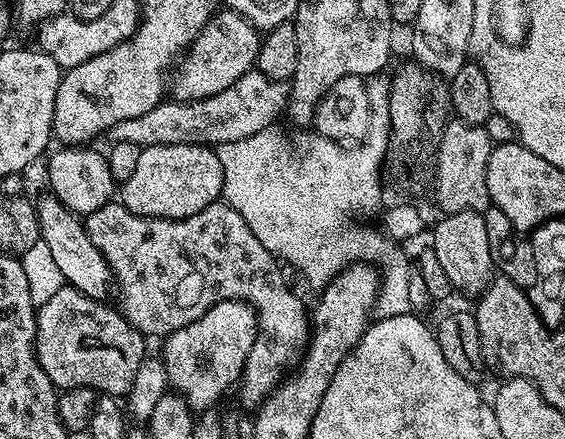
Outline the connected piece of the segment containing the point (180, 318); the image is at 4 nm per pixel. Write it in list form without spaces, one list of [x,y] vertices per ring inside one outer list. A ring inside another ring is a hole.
[[[114,200],[84,215],[83,221],[87,236],[91,236],[91,244],[99,248],[103,260],[111,268],[115,290],[121,293],[121,317],[140,334],[174,334],[179,328],[199,320],[203,312],[220,302],[246,302],[257,313],[257,335],[251,344],[251,352],[247,352],[245,367],[239,379],[243,405],[250,408],[260,406],[286,374],[296,367],[305,347],[309,345],[310,311],[307,306],[305,310],[300,296],[285,283],[277,267],[278,259],[267,248],[263,248],[259,240],[255,240],[255,232],[247,228],[247,220],[243,220],[235,208],[218,200],[203,208],[203,212],[195,212],[195,216],[148,218],[131,212],[120,201]]]

